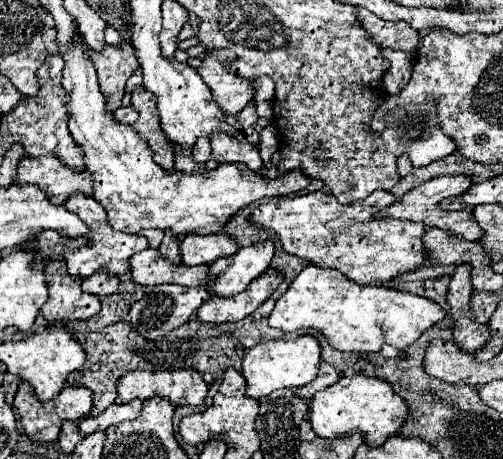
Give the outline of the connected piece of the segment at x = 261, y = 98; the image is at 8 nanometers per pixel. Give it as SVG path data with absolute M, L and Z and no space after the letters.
M259 76L257 78L257 84L255 84L255 96L253 96L253 102L259 104L259 102L271 102L275 96L275 84L269 76Z

